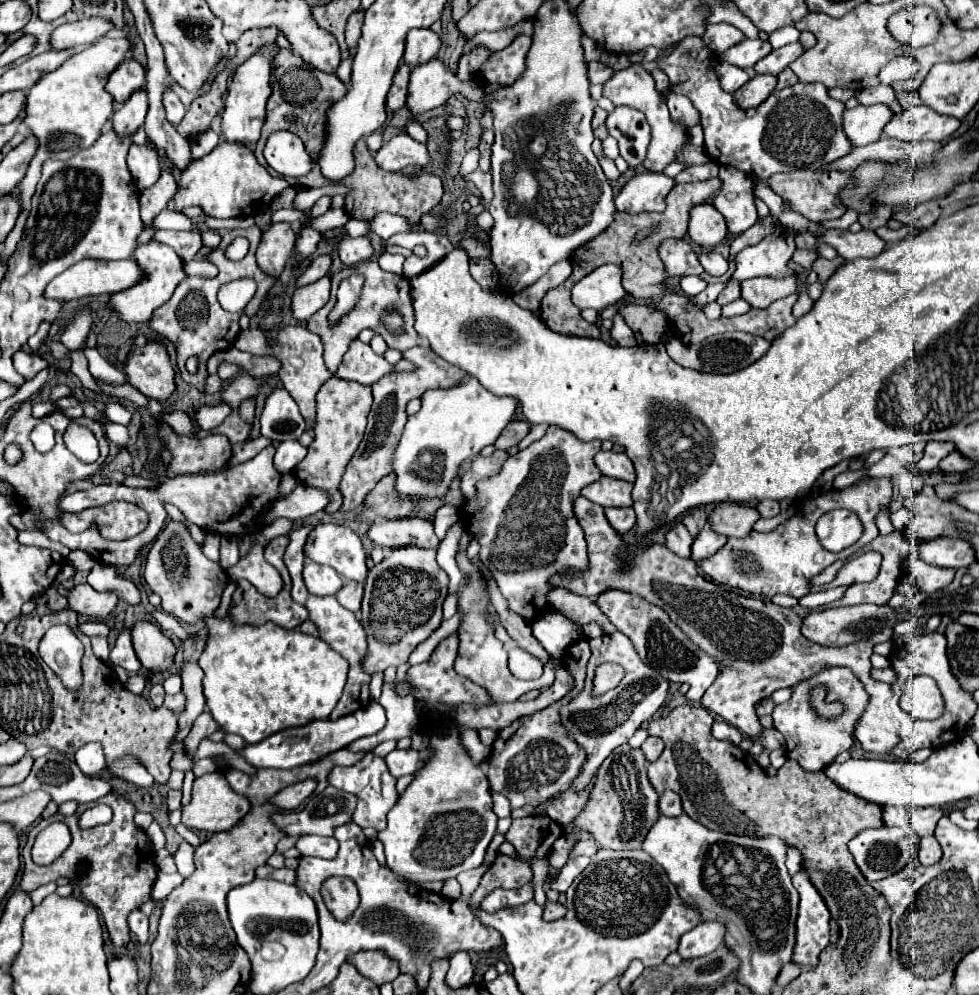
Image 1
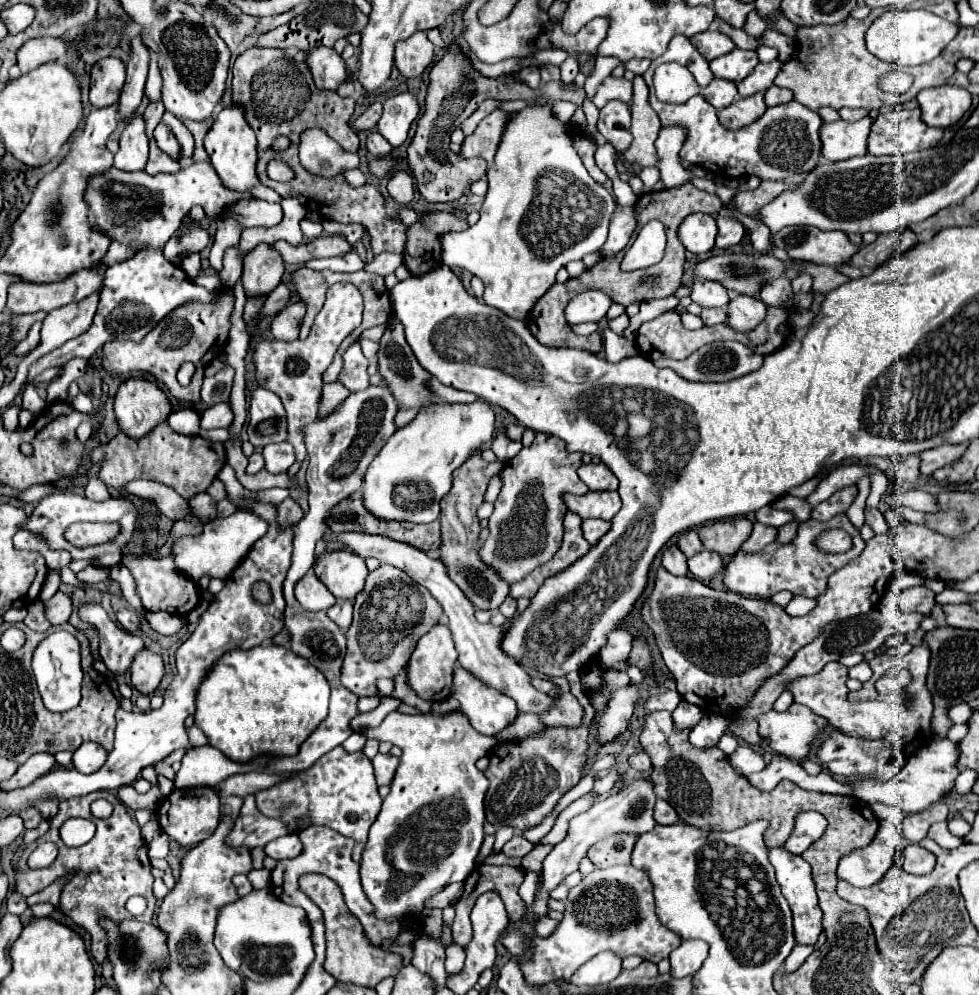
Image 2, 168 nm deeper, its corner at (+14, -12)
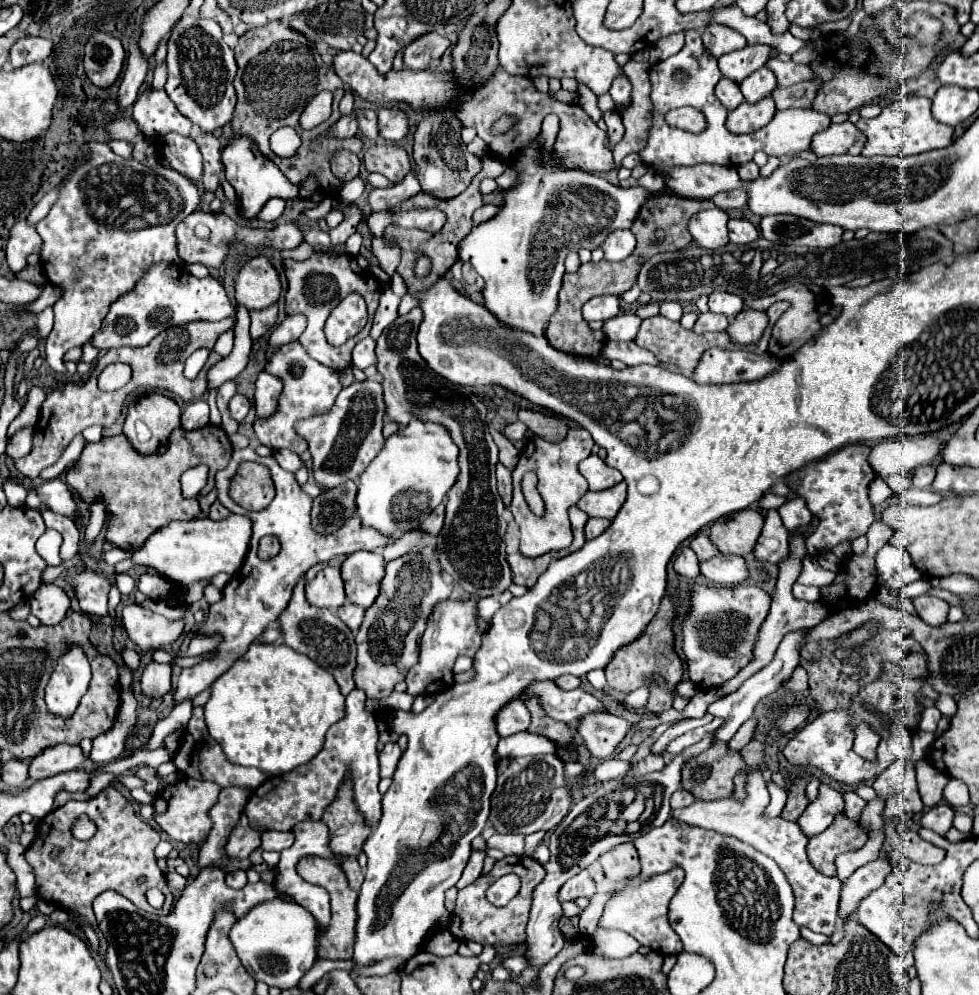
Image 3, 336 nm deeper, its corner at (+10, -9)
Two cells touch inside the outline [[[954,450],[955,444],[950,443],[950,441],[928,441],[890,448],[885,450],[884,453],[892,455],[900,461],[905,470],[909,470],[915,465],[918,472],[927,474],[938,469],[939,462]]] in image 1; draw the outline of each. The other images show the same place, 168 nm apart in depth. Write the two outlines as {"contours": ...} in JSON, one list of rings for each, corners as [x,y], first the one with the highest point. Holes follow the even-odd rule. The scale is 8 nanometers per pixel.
{"contours":[[[[928,441],[924,449],[923,458],[917,463],[918,472],[927,474],[938,469],[939,462],[943,460],[948,453],[955,450],[955,444],[940,441]]],[[[917,442],[903,447],[890,448],[884,453],[892,455],[901,462],[903,469],[909,470],[914,465],[917,466],[917,463],[923,458],[925,446],[926,442]]]]}

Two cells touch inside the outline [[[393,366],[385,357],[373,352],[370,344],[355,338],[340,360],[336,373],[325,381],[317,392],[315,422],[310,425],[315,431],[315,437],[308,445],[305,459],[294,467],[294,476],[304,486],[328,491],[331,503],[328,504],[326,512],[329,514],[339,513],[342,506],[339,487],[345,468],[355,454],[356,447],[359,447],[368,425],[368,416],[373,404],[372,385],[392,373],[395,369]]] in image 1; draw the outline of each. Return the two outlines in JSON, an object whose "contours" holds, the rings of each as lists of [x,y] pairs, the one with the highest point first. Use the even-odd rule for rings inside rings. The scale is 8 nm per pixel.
{"contours":[[[[355,338],[333,375],[337,379],[372,386],[385,375],[392,373],[395,369],[393,366],[393,364],[388,363],[385,357],[373,352],[370,344],[362,343],[358,338]]],[[[334,375],[325,381],[317,392],[315,422],[310,425],[315,431],[315,437],[308,445],[305,459],[294,467],[294,476],[304,486],[328,491],[331,503],[328,504],[326,512],[329,514],[339,513],[342,506],[342,494],[339,489],[341,480],[356,447],[359,447],[360,440],[363,439],[372,404],[372,386],[337,379]]]]}

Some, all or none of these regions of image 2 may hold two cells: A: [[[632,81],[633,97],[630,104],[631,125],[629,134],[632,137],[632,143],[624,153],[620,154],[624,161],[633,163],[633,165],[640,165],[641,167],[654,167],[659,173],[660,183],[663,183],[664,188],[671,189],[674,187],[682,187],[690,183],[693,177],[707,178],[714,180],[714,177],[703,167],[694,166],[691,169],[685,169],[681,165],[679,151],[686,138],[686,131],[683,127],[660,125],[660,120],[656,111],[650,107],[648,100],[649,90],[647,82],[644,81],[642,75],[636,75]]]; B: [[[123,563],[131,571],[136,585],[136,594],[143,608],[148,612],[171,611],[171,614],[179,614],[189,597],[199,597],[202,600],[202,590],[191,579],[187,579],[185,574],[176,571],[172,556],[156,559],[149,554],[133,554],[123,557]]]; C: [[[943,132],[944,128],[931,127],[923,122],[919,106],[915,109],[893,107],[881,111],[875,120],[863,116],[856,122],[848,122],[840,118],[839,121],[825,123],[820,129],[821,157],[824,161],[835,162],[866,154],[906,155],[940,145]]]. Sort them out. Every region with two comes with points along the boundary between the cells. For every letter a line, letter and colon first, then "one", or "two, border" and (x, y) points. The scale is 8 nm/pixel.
A: two, border (662, 127), (658, 131), (653, 143), (656, 165)
B: one
C: two, border (873, 120), (866, 141), (868, 153)

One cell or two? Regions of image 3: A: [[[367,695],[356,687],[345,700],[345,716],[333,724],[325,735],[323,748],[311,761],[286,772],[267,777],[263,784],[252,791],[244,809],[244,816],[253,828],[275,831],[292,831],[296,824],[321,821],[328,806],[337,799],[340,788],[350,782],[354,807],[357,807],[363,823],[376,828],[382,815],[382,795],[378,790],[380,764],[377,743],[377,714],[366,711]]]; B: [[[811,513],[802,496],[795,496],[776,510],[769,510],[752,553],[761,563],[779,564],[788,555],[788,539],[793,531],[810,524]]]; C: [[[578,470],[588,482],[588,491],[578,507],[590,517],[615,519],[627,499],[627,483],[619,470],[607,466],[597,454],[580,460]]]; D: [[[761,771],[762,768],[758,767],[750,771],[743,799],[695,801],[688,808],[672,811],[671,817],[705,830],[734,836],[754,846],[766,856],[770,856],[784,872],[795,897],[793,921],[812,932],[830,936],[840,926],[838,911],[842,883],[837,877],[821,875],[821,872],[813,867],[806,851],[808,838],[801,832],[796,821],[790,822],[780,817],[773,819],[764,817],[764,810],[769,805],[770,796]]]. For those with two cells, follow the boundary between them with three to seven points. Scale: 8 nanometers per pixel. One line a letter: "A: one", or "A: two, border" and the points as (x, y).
A: one
B: two, border (777, 509), (777, 515), (789, 533)
C: two, border (622, 481), (606, 489), (588, 490)
D: one

